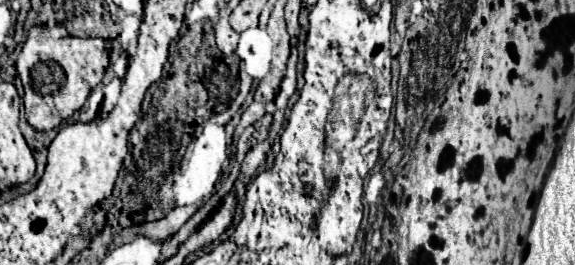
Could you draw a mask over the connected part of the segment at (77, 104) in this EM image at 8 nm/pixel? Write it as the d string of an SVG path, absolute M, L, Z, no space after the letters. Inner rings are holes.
M32 27L16 59L16 69L24 85L24 107L28 123L38 131L58 127L64 119L68 119L84 105L90 91L102 81L106 65L108 49L102 39L54 39L48 29Z

